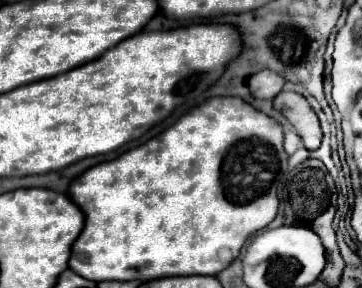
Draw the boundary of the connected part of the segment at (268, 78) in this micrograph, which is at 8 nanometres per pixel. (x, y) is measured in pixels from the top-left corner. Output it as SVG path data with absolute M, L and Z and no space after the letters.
M261 70L249 78L249 90L259 100L273 100L281 92L283 84L283 76L271 70Z

